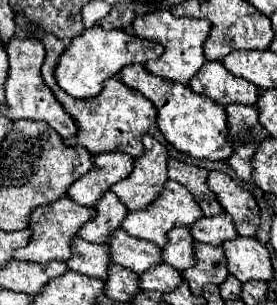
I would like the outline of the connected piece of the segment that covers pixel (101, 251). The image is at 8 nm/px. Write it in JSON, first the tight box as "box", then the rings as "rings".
{"box":[66,237,112,279],"rings":[[[76,237],[74,245],[76,245],[76,255],[72,255],[72,259],[68,259],[66,265],[76,273],[106,279],[108,267],[112,263],[110,261],[110,247],[90,243],[90,241],[80,239],[80,237]]]}

